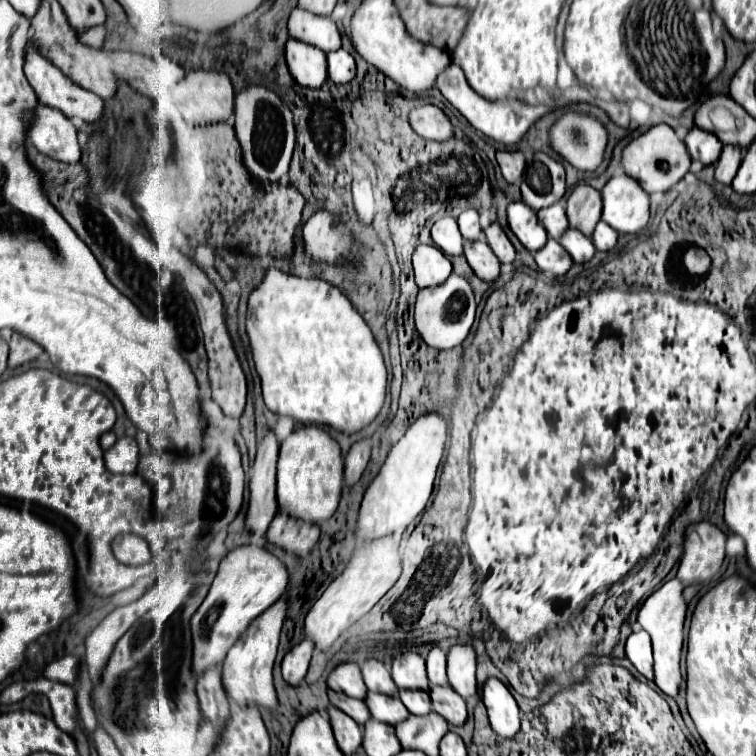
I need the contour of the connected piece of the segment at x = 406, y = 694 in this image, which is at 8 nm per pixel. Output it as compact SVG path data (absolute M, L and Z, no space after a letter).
M400 691L400 701L414 715L426 715L432 711L432 703L426 691Z

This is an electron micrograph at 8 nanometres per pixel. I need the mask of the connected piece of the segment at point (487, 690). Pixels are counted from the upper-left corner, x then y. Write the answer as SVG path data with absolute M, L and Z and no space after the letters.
M490 677L482 687L482 701L488 709L490 725L492 729L502 737L512 737L520 729L522 711L518 709L514 697L510 695L508 687L496 679Z

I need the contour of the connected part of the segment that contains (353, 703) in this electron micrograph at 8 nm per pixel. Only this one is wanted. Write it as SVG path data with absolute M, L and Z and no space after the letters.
M328 689L328 699L330 699L330 703L332 703L334 707L338 707L338 709L344 711L346 715L350 715L350 717L352 717L356 723L360 723L360 725L364 725L364 723L370 719L368 707L366 707L366 703L360 701L360 699L352 699L352 697L348 697L348 695L344 695L344 693L336 693L336 691L332 691L332 689Z

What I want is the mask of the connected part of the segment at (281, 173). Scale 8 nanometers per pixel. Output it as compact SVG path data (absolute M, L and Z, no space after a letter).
M262 85L246 87L236 97L236 137L242 147L242 159L248 173L258 183L282 183L288 175L290 157L294 151L294 119L288 105Z

